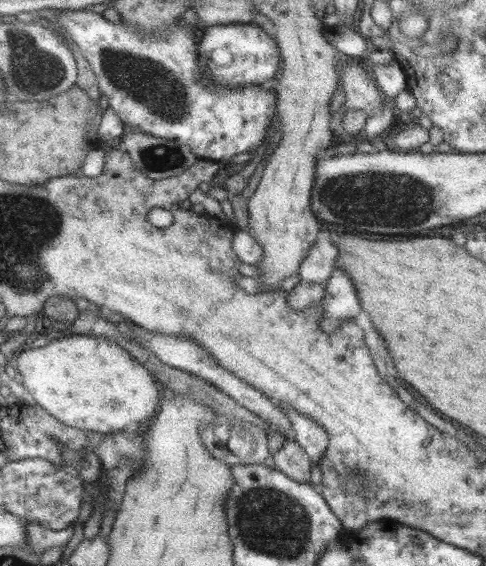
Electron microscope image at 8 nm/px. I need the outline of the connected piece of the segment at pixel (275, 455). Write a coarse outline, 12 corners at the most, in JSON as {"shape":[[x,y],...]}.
{"shape":[[292,439],[272,453],[276,470],[310,483],[311,459]]}

